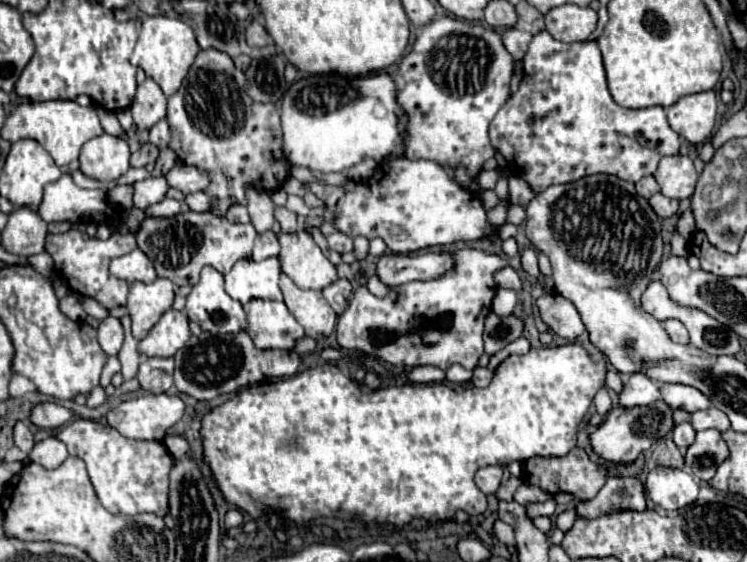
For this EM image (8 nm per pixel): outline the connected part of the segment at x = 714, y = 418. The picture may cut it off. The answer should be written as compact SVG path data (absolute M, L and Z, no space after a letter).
M710 407L710 409L704 409L704 411L698 411L698 413L692 413L692 421L696 431L702 431L702 429L718 429L718 431L728 431L730 429L730 419L724 411L716 409L716 407Z

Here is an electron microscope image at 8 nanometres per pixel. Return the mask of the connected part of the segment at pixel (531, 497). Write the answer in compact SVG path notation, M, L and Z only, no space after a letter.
M522 483L516 493L514 493L514 501L522 503L522 505L528 505L528 503L542 503L542 501L548 501L552 499L550 493L538 489L536 485L528 485L528 483Z

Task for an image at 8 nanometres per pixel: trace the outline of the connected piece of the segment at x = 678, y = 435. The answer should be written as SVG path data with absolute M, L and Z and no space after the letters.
M680 423L672 431L672 437L674 437L674 443L678 447L690 447L694 443L694 429L690 423Z

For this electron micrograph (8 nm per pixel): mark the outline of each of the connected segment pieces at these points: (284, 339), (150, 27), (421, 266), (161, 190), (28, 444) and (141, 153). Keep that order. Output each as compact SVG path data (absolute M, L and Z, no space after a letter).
M250 299L244 311L248 315L248 333L258 349L294 349L296 341L304 337L304 329L284 301Z
M154 15L144 19L134 53L130 57L130 63L136 67L142 67L144 73L160 85L164 95L170 97L182 85L182 79L186 77L190 65L194 63L194 57L198 55L198 51L200 51L200 47L196 43L196 35L190 25L186 25L180 19Z
M386 253L378 261L376 275L388 285L396 287L410 281L438 279L454 267L452 253L420 253L420 255L396 255Z
M160 175L160 177L148 177L144 181L136 181L134 183L133 193L133 205L146 211L150 205L162 201L166 197L166 191L168 191L168 185L166 185L166 179Z
M16 421L16 425L14 425L14 445L18 449L22 449L24 453L30 453L32 447L34 447L32 431L24 421Z
M142 145L138 151L132 153L132 167L144 167L150 161L150 155L154 155L152 145Z

